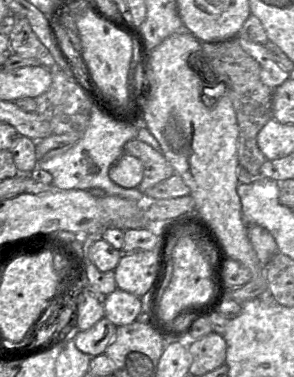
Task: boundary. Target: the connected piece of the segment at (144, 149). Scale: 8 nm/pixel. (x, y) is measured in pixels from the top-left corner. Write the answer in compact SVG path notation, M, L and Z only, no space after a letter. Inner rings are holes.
M136 138L124 145L124 153L137 157L144 166L143 180L138 187L142 194L175 174L173 167L162 152Z

